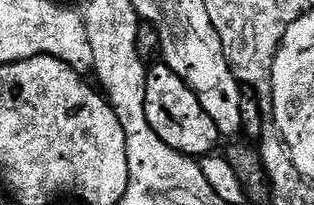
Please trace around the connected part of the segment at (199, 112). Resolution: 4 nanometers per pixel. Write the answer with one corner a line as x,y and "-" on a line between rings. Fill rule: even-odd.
165,64
158,65
148,69
145,84
145,116
149,120
149,128
153,128
153,132
157,132
157,136
161,136
161,140
165,140
165,144
177,152
192,156
210,155
214,151
211,149
221,142
219,129
213,120
209,120
205,108
201,108
197,96
188,88
185,80
181,80
181,76
177,76
177,72

